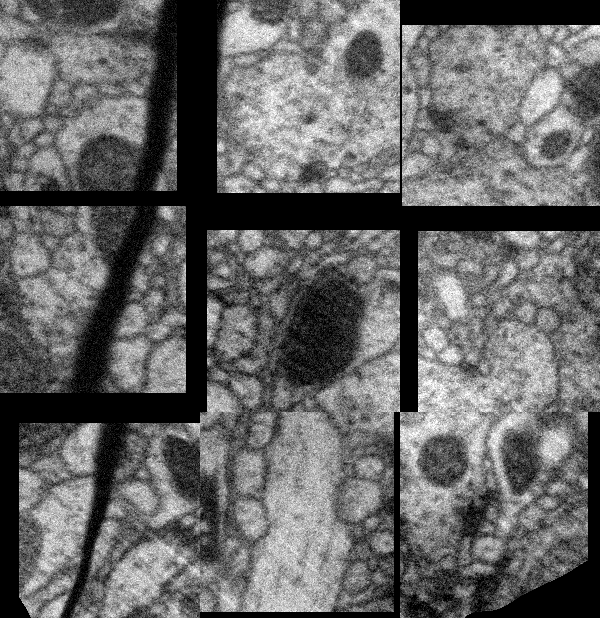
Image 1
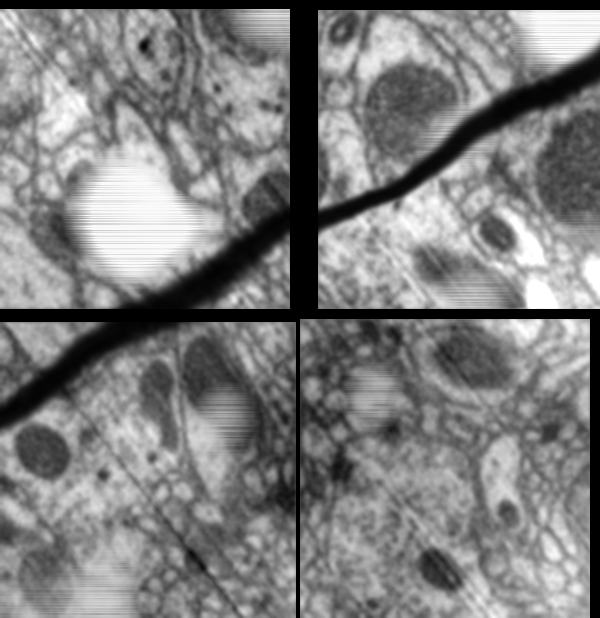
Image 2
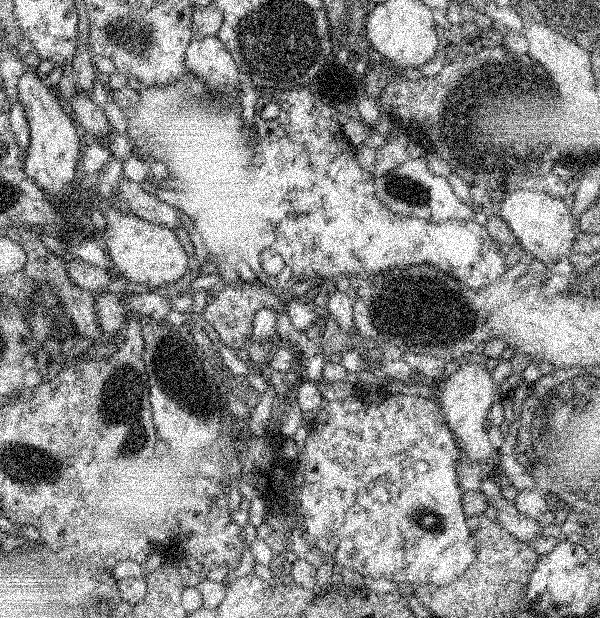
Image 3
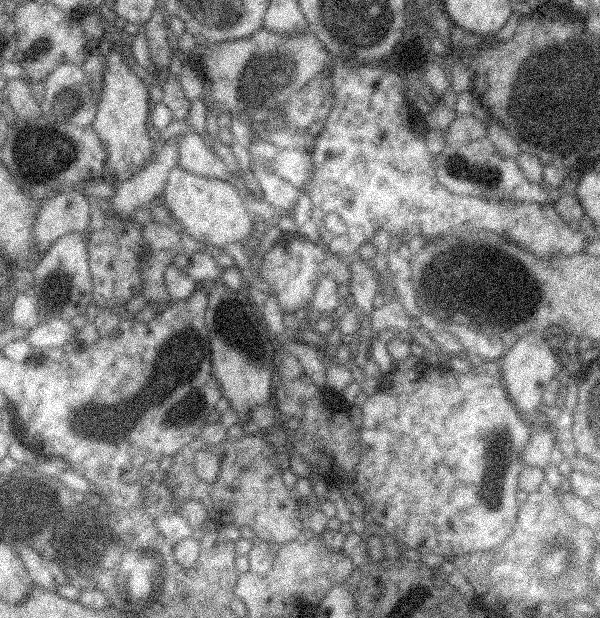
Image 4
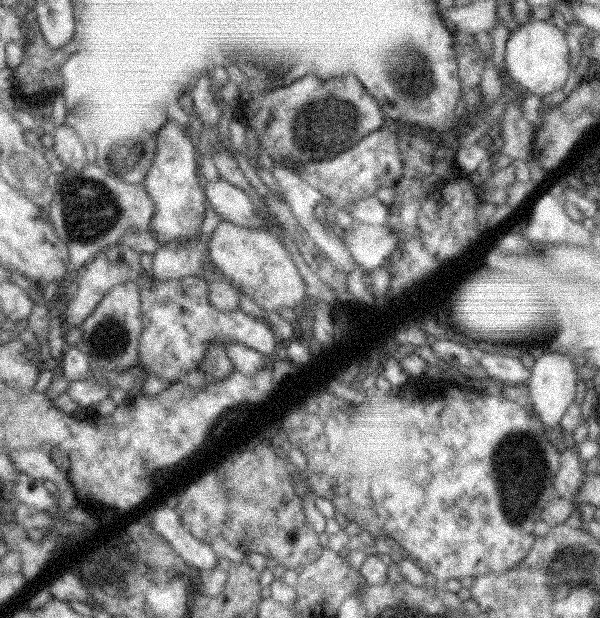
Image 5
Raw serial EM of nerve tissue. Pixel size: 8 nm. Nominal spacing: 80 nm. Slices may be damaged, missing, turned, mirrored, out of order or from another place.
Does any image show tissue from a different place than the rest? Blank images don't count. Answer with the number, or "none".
none

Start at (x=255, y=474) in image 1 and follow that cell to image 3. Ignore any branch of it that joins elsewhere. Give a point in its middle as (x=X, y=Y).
(x=93, y=278)

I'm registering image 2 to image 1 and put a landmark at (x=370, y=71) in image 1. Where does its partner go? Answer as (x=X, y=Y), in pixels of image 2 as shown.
(x=416, y=564)

